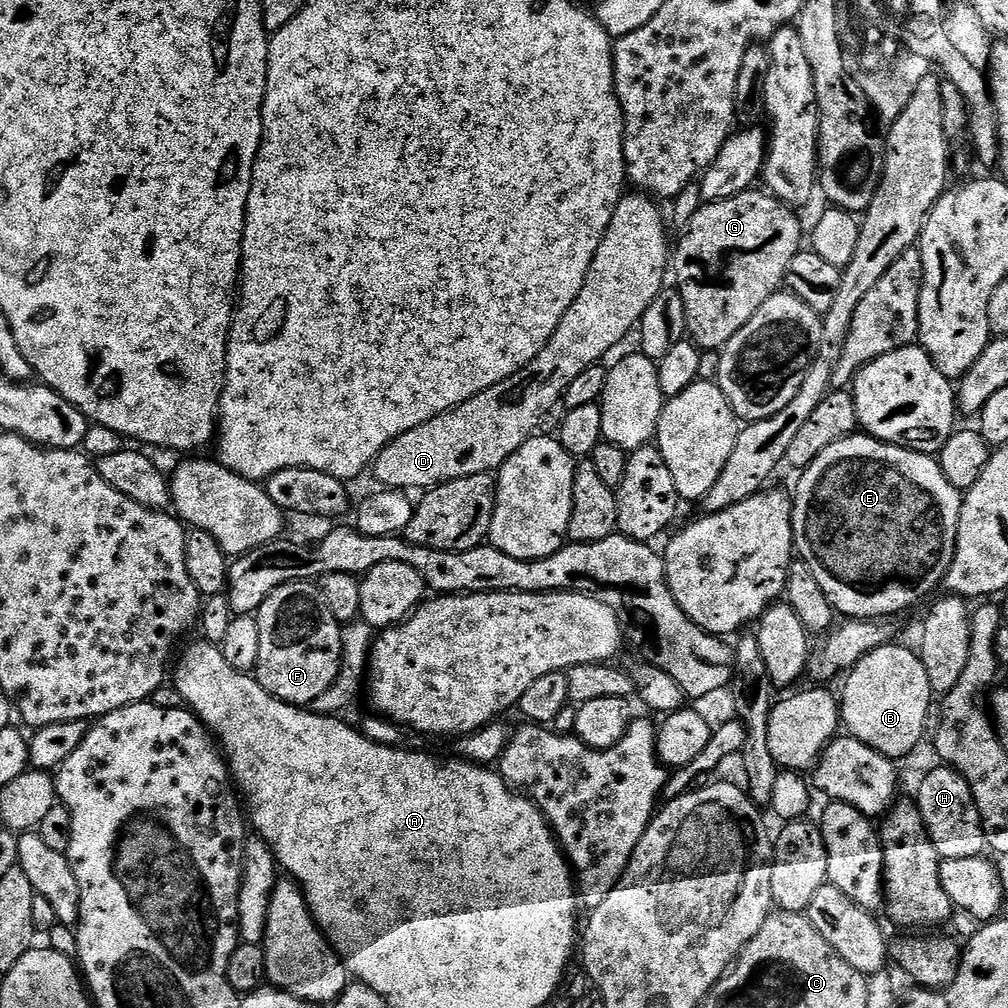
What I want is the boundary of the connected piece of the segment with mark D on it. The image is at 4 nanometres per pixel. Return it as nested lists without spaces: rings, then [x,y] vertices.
[[[625,194],[621,196],[618,206],[614,210],[614,218],[610,222],[610,226],[606,230],[606,234],[602,238],[602,242],[598,246],[598,250],[594,254],[594,262],[590,262],[590,270],[586,274],[586,282],[582,286],[582,290],[578,290],[578,298],[574,298],[574,302],[570,306],[570,310],[566,310],[566,314],[558,322],[558,326],[554,330],[554,334],[546,342],[546,346],[536,355],[527,366],[522,370],[518,370],[510,378],[506,378],[502,382],[498,382],[494,386],[490,386],[486,390],[479,392],[474,398],[470,398],[466,402],[459,404],[457,408],[451,408],[448,412],[438,414],[434,418],[430,418],[430,422],[426,422],[422,426],[418,426],[414,430],[410,430],[406,434],[402,434],[397,440],[392,440],[388,443],[387,448],[383,448],[378,455],[376,455],[376,463],[374,465],[374,473],[376,472],[377,485],[383,486],[385,489],[401,489],[411,490],[410,488],[420,488],[419,490],[427,490],[429,488],[436,488],[440,484],[445,484],[451,480],[458,478],[466,478],[474,474],[482,474],[487,472],[489,474],[495,473],[500,465],[507,462],[511,456],[521,448],[527,440],[537,431],[536,428],[540,424],[540,419],[551,410],[555,404],[561,403],[566,386],[570,386],[570,382],[574,382],[574,378],[578,378],[578,374],[582,374],[582,370],[586,370],[590,366],[600,364],[603,361],[603,356],[611,350],[615,344],[620,344],[628,336],[628,331],[635,329],[640,323],[640,319],[646,314],[646,310],[651,304],[656,301],[656,297],[661,295],[664,284],[664,272],[669,271],[670,268],[670,244],[668,248],[668,236],[664,233],[664,220],[660,217],[660,208],[655,199],[647,194]]]

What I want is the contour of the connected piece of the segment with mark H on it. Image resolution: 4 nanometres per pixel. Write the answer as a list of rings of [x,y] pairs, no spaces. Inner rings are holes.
[[[939,767],[925,774],[924,781],[920,784],[920,793],[915,793],[914,796],[930,834],[930,842],[934,842],[934,850],[938,850],[941,861],[979,857],[986,845],[984,827],[980,821],[978,806],[974,802],[974,794],[966,778],[962,778],[950,767]]]

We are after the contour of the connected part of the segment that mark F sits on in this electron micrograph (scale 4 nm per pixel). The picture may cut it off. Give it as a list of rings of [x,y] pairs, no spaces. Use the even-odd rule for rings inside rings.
[[[296,580],[292,584],[283,584],[262,602],[255,613],[258,626],[258,662],[254,669],[257,682],[274,698],[287,704],[308,706],[319,695],[330,689],[330,684],[338,676],[342,640],[342,624],[335,620],[334,614],[326,608],[323,596],[315,583]]]

